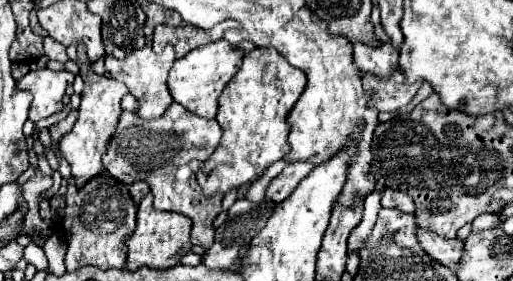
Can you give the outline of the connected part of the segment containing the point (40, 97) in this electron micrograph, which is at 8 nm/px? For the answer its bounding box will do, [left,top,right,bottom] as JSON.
[19,69,75,123]

